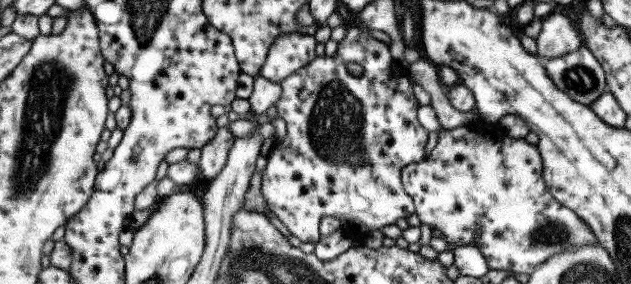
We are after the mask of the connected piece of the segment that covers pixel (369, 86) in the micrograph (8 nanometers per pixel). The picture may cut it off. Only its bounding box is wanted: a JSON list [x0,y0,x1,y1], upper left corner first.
[260,27,427,244]

